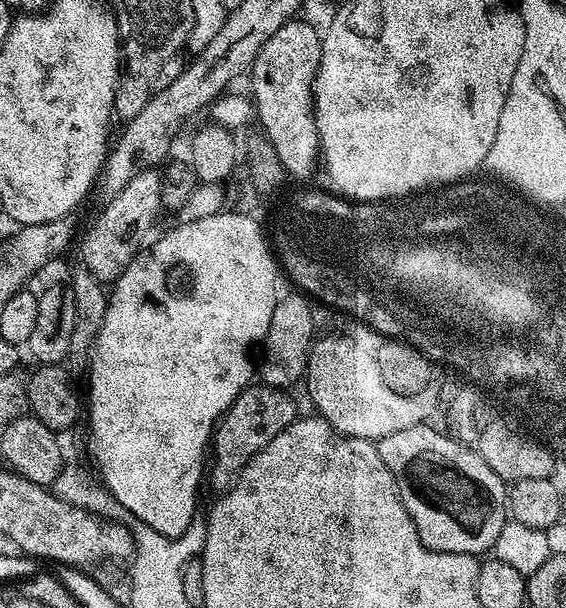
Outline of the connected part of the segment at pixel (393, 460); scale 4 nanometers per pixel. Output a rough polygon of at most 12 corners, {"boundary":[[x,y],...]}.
{"boundary":[[428,423],[376,441],[433,552],[480,557],[506,481]]}

